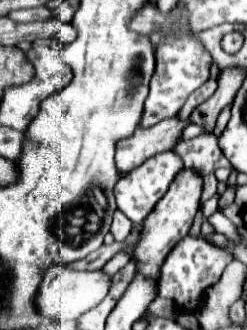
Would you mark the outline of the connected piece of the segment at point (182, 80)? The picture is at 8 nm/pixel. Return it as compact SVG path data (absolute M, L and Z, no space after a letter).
M166 36L164 44L156 50L156 70L150 80L150 96L146 100L146 108L142 114L142 128L154 126L164 118L172 118L180 112L186 98L200 88L210 78L212 56L202 48L196 36Z

